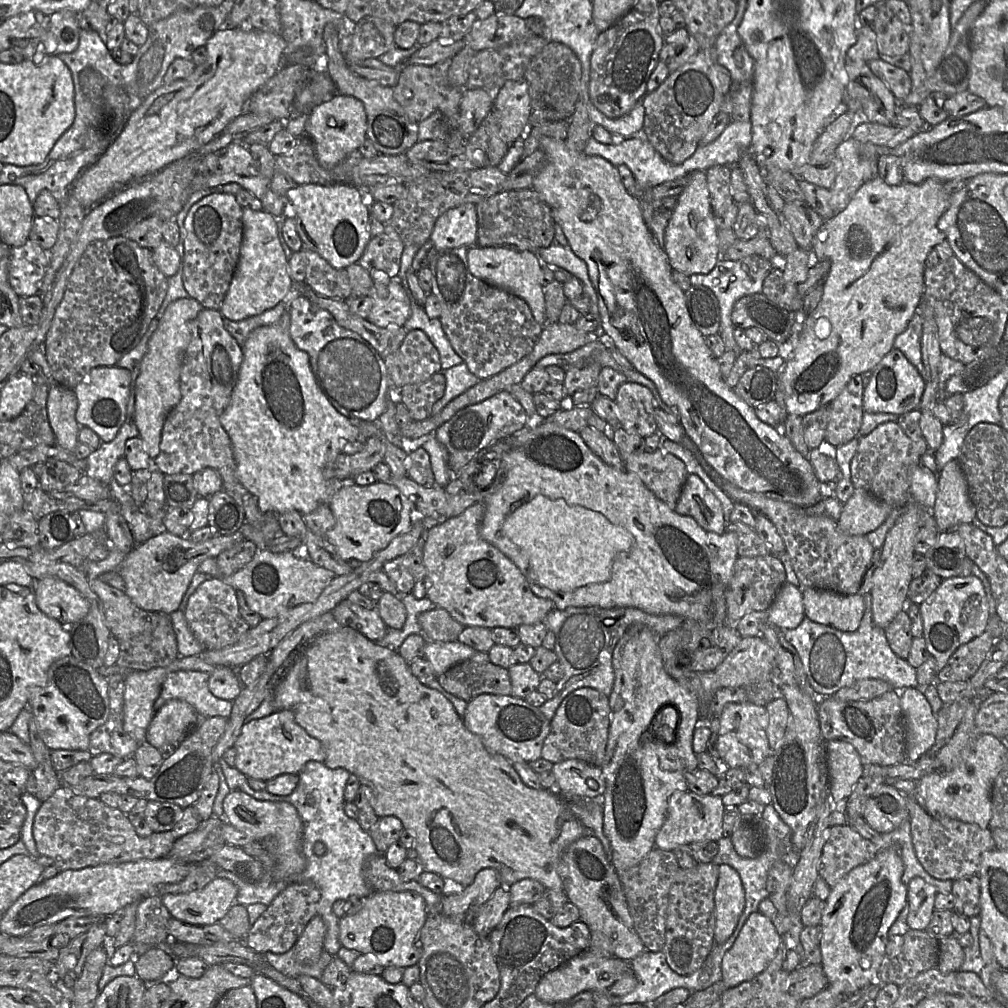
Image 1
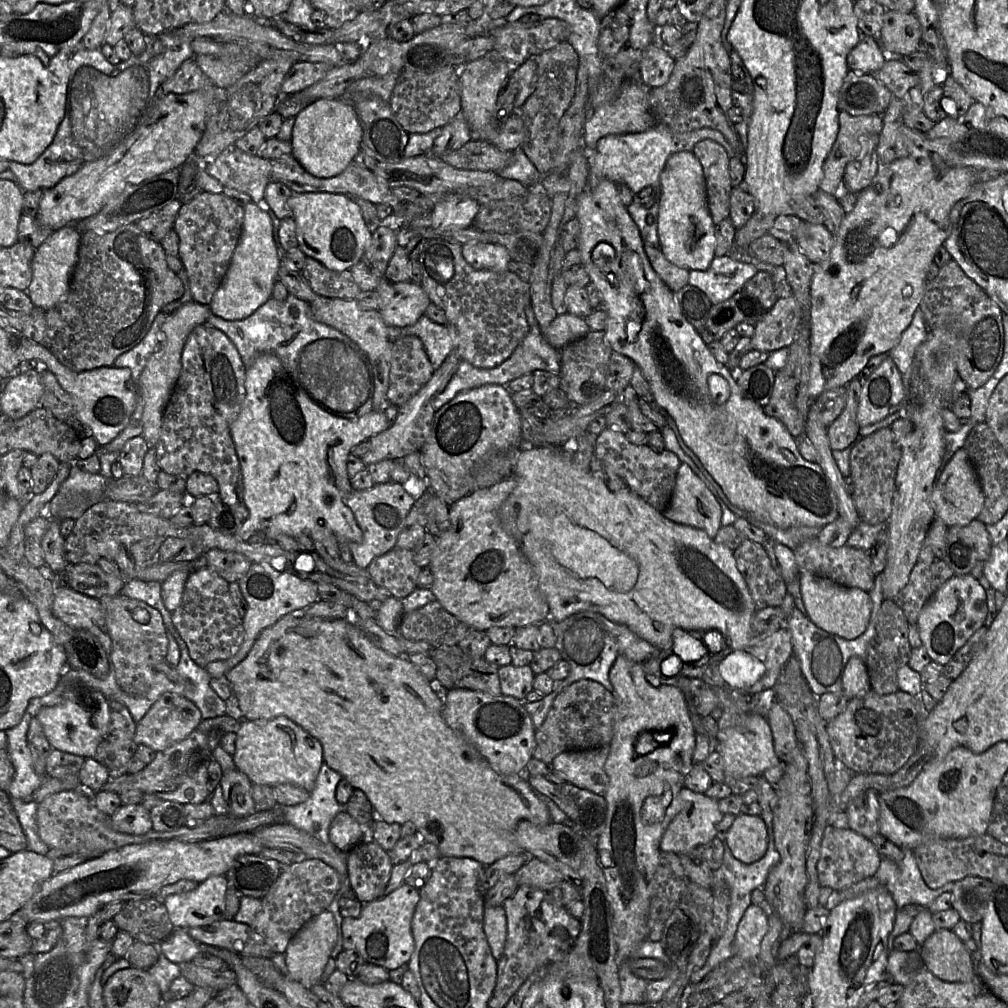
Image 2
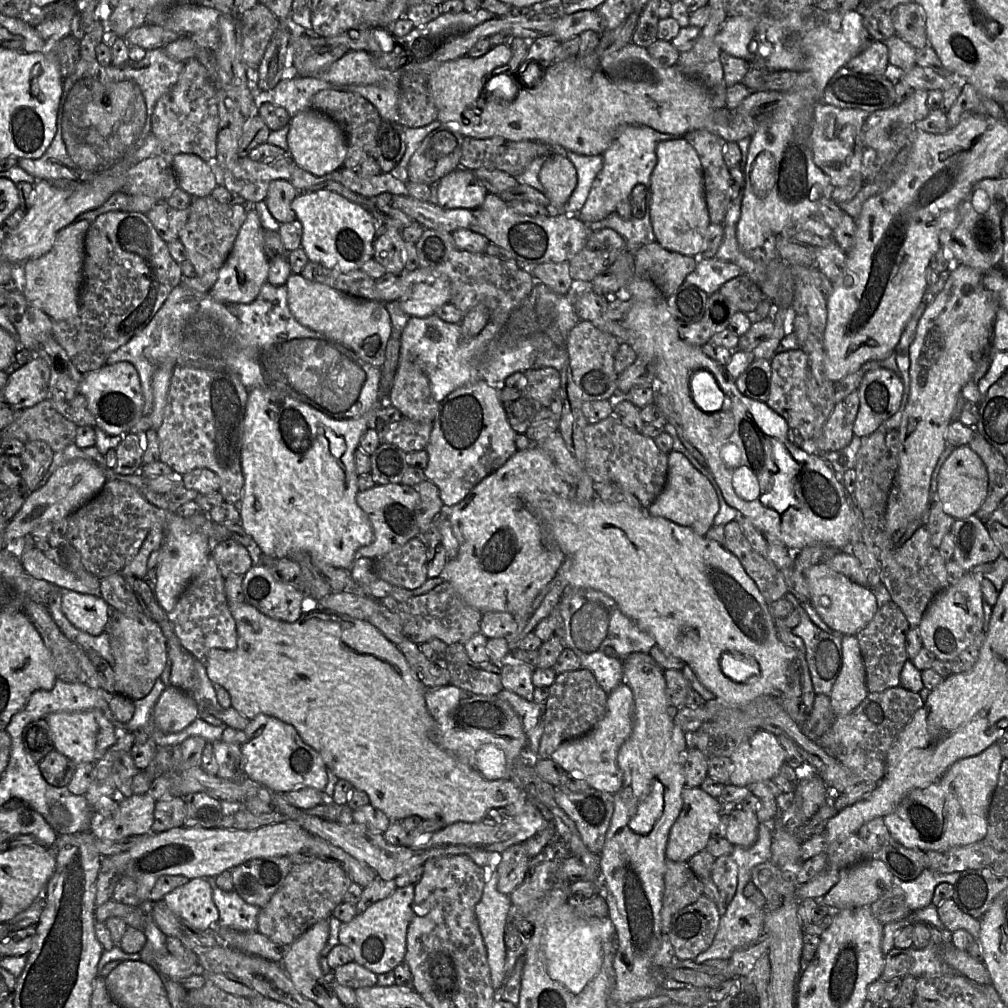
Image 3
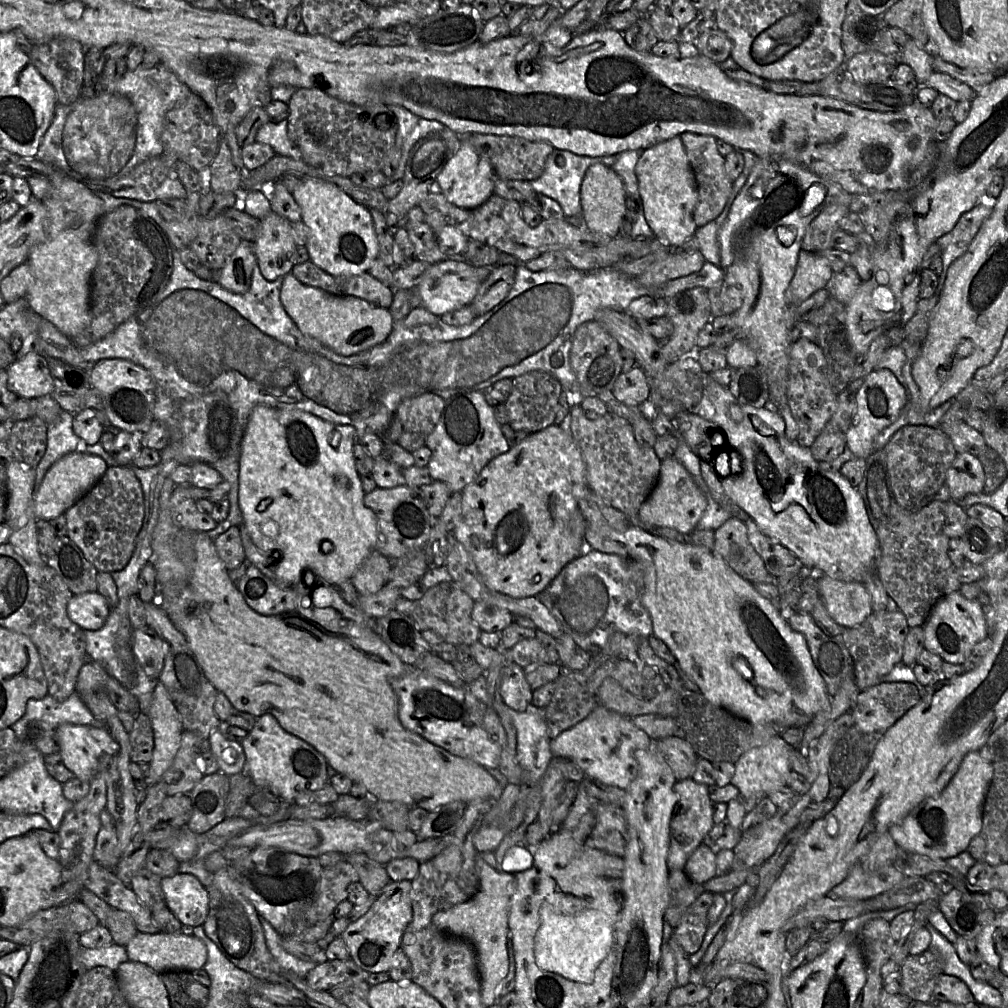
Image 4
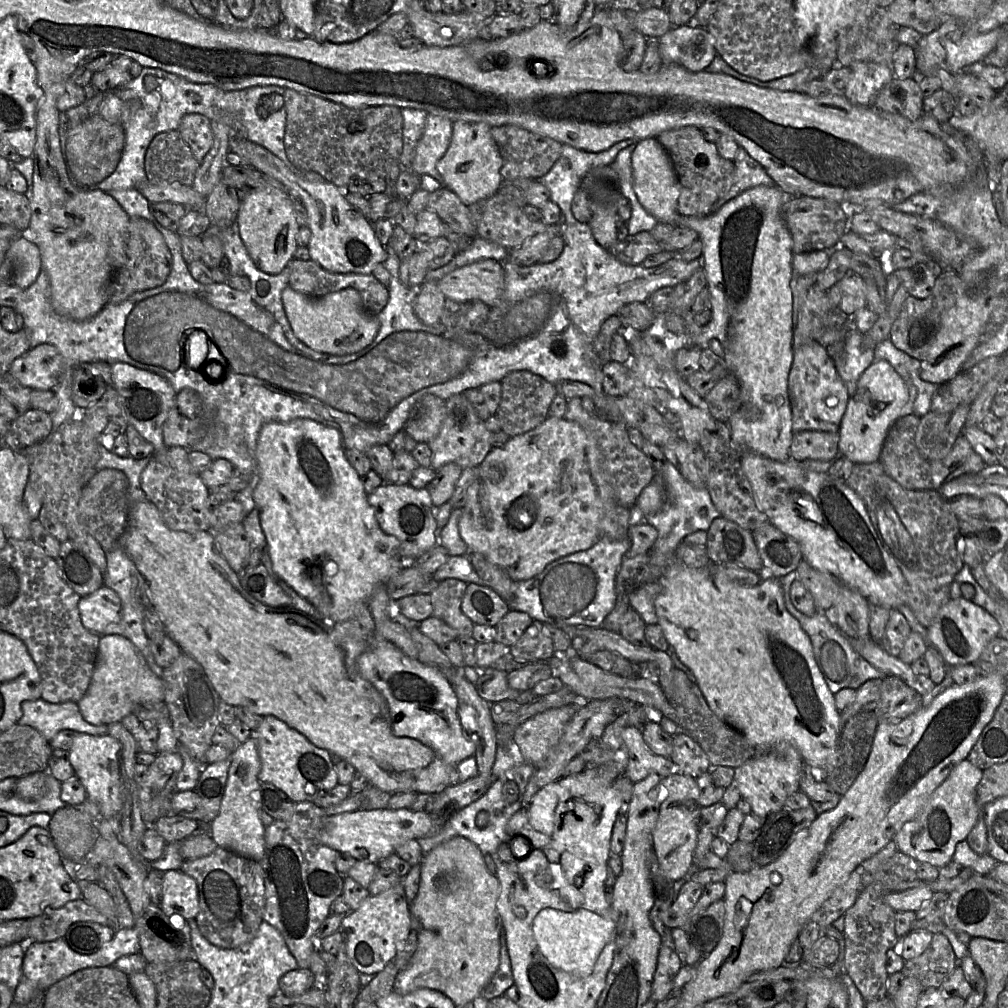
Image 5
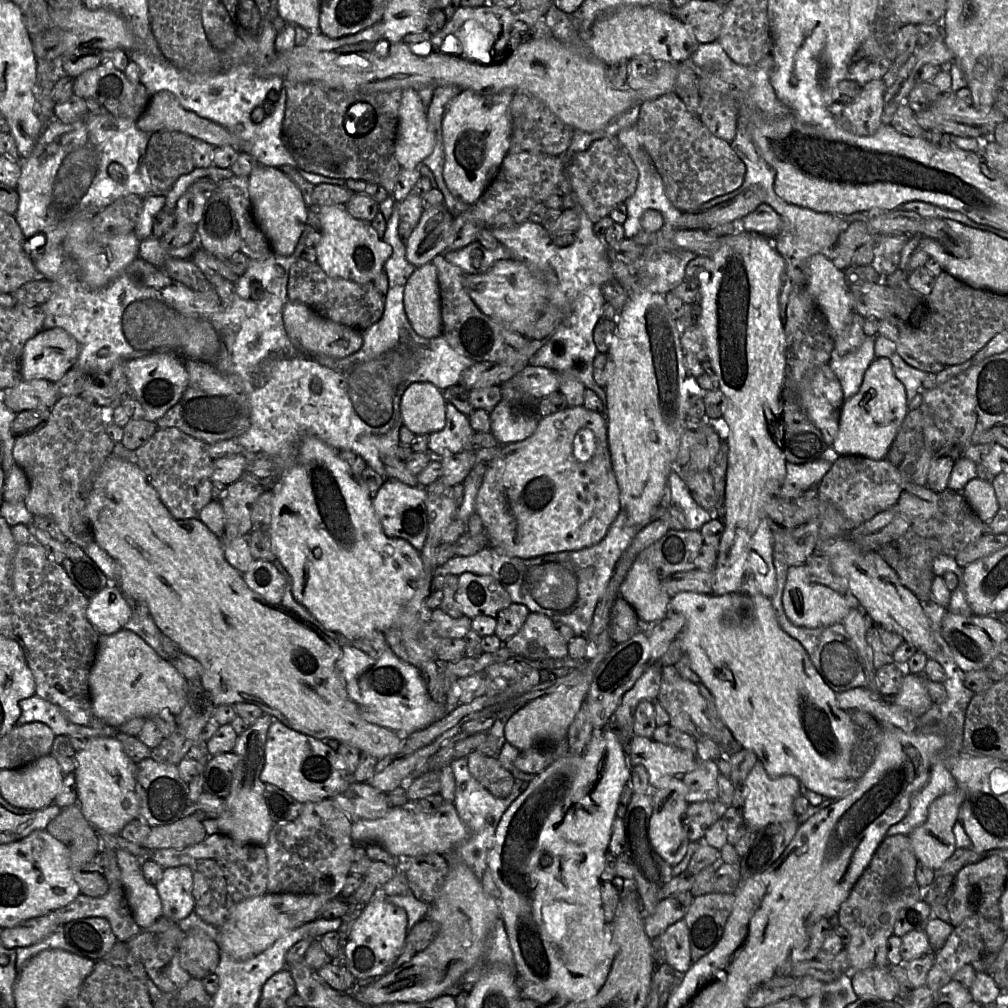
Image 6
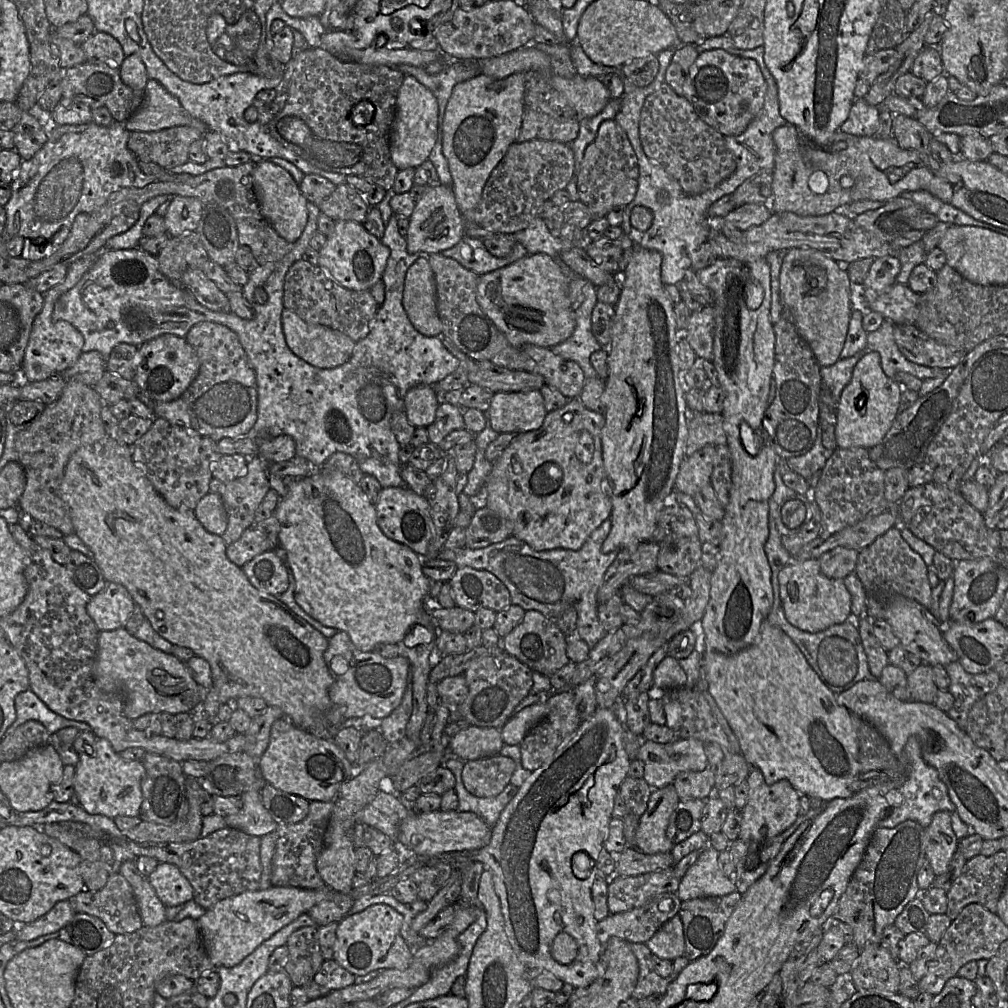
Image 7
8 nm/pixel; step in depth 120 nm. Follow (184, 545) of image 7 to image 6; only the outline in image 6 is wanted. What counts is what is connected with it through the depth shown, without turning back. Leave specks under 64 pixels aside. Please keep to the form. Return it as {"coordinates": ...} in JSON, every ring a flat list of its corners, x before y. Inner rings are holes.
{"coordinates":[[111,454,106,459,93,482,85,506,85,515,91,527,94,542,117,565,117,583,110,584,117,585,128,599,145,602,148,605,149,616,151,616,160,631,175,642,182,653,193,657,202,665,203,673,201,675,201,683,209,693,215,706,239,702,253,703,259,706,265,714,269,714,274,719,280,720,293,730,320,740,326,740,328,738,336,739,339,742,347,743,359,749,360,752,369,753,379,760,401,752,405,737,402,737,403,735,397,735,397,733,388,728,364,720,360,714,359,707,348,696,345,680,336,666,342,653,342,644,323,633,316,625,304,621,295,612,284,608,282,605,273,605,252,591,244,582,243,573,233,568,225,559,222,539,213,534,199,519,175,519,162,504,158,493,148,483,144,473,133,460,121,458,114,454]]}

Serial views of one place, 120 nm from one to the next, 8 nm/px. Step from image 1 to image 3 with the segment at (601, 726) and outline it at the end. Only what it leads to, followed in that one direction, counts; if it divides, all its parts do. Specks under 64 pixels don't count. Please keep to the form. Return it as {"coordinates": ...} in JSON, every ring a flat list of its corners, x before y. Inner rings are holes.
{"coordinates":[[586,668,558,674,545,701,544,732,538,749,538,759,551,757,565,741,588,733,606,714,608,695,594,674]]}

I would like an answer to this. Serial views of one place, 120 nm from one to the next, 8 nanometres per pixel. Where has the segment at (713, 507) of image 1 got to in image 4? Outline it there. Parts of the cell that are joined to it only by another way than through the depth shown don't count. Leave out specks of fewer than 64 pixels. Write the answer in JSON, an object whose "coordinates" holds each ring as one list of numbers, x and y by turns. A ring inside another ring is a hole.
{"coordinates":[[672,456,662,461,658,481,639,508,637,517,644,525,672,528,689,537,696,530,706,507,706,496,687,469]]}

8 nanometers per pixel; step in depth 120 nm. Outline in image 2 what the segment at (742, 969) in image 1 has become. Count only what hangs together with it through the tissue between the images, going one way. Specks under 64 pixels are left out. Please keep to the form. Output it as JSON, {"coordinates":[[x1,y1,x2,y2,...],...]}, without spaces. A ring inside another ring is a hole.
{"coordinates":[[756,904,745,911,735,936,735,955,745,961,756,961,760,953,761,941,768,932,768,914]]}

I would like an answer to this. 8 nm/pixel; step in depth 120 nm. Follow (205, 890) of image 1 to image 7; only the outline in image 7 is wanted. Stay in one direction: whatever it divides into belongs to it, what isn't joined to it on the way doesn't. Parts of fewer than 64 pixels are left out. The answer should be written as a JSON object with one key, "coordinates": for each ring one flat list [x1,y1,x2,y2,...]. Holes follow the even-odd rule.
{"coordinates":[[158,863,147,880,166,907,184,905,194,898,190,882,174,864]]}

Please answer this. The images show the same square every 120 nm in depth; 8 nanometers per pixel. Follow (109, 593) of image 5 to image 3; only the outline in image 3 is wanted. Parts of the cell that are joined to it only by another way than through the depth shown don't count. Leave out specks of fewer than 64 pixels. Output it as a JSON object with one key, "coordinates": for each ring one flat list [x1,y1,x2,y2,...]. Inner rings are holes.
{"coordinates":[[62,589,61,608,76,628,93,636,103,633,110,620,110,606,101,596]]}

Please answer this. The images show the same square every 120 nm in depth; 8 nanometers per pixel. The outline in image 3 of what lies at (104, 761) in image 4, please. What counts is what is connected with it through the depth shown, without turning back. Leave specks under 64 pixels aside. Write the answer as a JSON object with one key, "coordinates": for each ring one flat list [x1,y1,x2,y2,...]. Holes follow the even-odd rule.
{"coordinates":[[99,709,78,712,55,712,45,717,54,742,55,749,69,758,76,765,82,763,96,763,118,741,119,732,112,719,107,718]]}

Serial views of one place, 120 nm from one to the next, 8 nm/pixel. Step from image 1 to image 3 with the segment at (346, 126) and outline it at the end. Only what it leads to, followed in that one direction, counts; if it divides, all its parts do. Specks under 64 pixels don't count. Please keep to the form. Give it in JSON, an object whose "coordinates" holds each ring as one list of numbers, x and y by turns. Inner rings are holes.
{"coordinates":[[308,108,292,117,287,136,288,155,305,171,322,176,343,167,347,142,342,128,325,114]]}

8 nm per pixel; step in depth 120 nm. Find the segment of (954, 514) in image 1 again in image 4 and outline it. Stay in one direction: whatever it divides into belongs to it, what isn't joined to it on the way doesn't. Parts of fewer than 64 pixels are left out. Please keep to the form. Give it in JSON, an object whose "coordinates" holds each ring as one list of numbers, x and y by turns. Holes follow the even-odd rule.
{"coordinates":[[959,452,946,472,945,485,952,501,959,502,970,494,984,491,985,473,977,456]]}

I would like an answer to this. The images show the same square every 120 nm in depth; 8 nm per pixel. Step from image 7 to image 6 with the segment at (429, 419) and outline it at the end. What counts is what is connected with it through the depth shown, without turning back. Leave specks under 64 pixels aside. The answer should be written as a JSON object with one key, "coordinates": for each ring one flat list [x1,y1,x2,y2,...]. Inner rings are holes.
{"coordinates":[[415,382,404,391,400,402,402,423,415,435,430,435,446,423,443,391,429,382]]}

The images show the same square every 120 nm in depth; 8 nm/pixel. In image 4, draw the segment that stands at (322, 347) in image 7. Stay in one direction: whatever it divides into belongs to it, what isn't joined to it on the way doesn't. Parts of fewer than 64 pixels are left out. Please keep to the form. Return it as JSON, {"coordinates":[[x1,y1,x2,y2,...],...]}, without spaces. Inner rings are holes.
{"coordinates":[[291,273,284,277,280,300,301,333,316,339,342,356,352,356,381,344,393,328,393,319,388,309,362,298,350,295,336,296,305,285]]}

